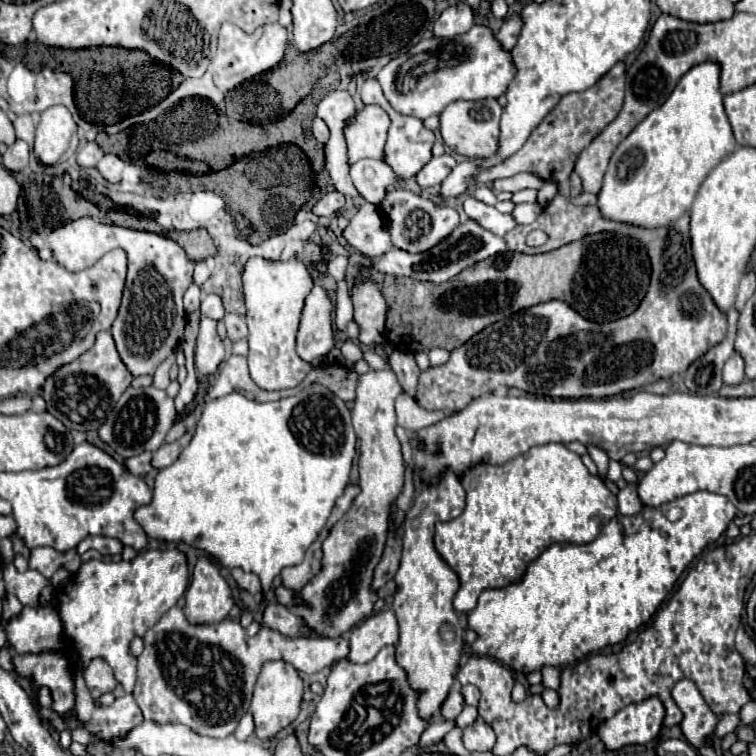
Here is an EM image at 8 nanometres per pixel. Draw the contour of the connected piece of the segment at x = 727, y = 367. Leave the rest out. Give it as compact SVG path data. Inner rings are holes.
M732 354L728 358L728 362L724 364L724 384L728 386L736 386L738 382L742 382L744 376L744 360L740 354Z

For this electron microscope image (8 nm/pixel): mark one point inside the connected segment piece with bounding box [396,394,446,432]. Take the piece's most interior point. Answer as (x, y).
(410, 416)

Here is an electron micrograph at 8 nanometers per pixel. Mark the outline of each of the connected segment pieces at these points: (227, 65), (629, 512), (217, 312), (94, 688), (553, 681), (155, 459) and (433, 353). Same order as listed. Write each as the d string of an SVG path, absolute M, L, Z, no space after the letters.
M224 24L220 28L216 56L210 60L210 70L212 70L216 86L224 94L228 94L244 80L250 80L252 76L274 68L284 58L286 42L288 42L288 32L280 24L268 24L264 28L258 28L254 34L246 34L242 28L234 24Z
M628 484L624 490L618 492L618 510L624 516L634 516L642 510L642 502L638 498L638 492L636 492L634 484Z
M206 294L206 296L202 298L200 314L202 314L202 316L208 316L208 318L214 318L214 320L224 318L224 306L222 306L222 300L220 300L216 294Z
M94 658L90 662L90 666L84 672L84 680L86 680L86 686L94 698L98 698L106 692L112 692L118 684L112 668L102 658Z
M542 668L542 684L546 688L558 690L558 682L560 682L560 670L558 668Z
M172 442L172 444L162 444L154 454L152 454L152 466L154 468L166 468L166 466L170 466L176 458L178 458L178 454L182 452L182 446L180 446L180 442Z
M432 348L432 350L428 350L428 358L430 358L430 364L432 366L440 366L440 364L446 364L448 362L450 352L448 350L442 350L442 348Z

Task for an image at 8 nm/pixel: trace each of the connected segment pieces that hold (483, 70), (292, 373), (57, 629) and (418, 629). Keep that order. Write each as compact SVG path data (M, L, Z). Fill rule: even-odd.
M474 24L466 34L454 36L454 38L428 38L418 42L414 48L410 48L406 54L396 56L390 60L376 76L376 80L382 86L382 92L386 100L392 104L394 110L398 110L404 116L414 116L420 120L426 120L428 116L440 114L446 104L454 100L484 100L484 98L498 98L506 92L508 84L514 80L514 60L510 58L508 50L502 50L502 44L496 40L492 30L482 24Z
M250 258L242 274L244 298L246 298L246 322L248 322L248 370L254 384L262 390L284 390L298 386L304 376L312 370L296 354L296 332L302 316L302 306L310 294L314 280L306 262L300 258L290 260L266 260ZM286 362L286 366L280 366Z
M24 606L18 616L14 616L6 626L8 648L16 652L46 652L64 648L60 638L62 622L54 608L32 608Z
M446 470L444 478L440 480L440 484L420 484L418 486L418 496L414 498L412 508L406 512L404 518L404 548L402 548L402 560L400 560L400 568L394 576L394 582L398 586L396 594L394 594L394 612L400 624L400 640L396 644L396 662L406 670L408 682L410 686L414 686L414 690L418 690L418 714L422 714L422 718L430 720L432 716L436 716L440 712L442 702L446 700L446 694L450 692L450 686L454 682L454 674L458 670L458 660L462 654L462 636L464 630L458 624L458 616L454 612L452 600L454 594L458 592L458 576L456 572L442 560L442 556L436 552L434 548L434 524L438 520L452 520L458 514L462 514L464 510L464 488L460 484L460 480Z

